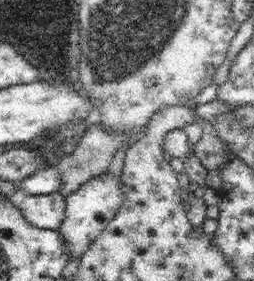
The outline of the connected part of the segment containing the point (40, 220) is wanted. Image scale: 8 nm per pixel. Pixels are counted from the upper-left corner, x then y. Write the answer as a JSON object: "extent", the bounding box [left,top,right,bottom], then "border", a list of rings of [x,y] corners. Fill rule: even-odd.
{"extent":[18,191,65,229],"border":[[[58,191],[50,194],[29,195],[18,208],[24,218],[41,229],[56,229],[64,216],[65,199]]]}

